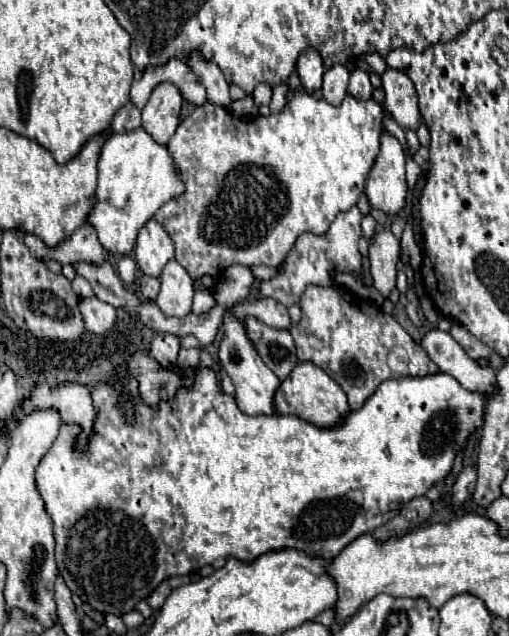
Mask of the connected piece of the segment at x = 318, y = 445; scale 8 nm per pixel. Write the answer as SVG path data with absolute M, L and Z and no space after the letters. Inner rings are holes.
M199 367L193 371L177 371L177 373L181 377L191 379L191 387L177 389L177 393L169 401L159 403L157 411L155 407L149 407L141 401L137 379L131 373L121 375L121 381L125 381L125 387L129 387L129 393L125 395L119 395L119 391L111 383L99 383L91 387L91 399L93 399L97 417L93 423L93 433L87 439L87 449L73 447L73 443L77 441L81 433L81 427L63 423L59 437L55 439L53 447L47 451L47 455L43 457L35 473L37 487L41 491L41 497L45 501L45 507L55 527L55 541L57 541L55 559L57 559L59 573L63 575L67 587L73 593L77 593L83 601L87 601L93 609L101 613L123 615L131 611L137 601L149 597L163 579L173 577L173 575L187 575L191 571L199 571L205 565L213 565L215 569L219 569L225 565L227 557L231 555L243 561L251 561L259 557L261 553L267 553L273 549L295 547L311 555L325 555L329 559L335 557L353 539L357 539L359 535L371 533L379 525L385 525L389 519L393 519L401 511L405 503L409 503L413 497L425 495L429 487L445 479L455 463L455 455L465 449L469 435L475 433L479 427L483 427L483 417L485 417L485 395L463 389L457 379L453 379L451 375L443 371L431 373L425 377L399 377L399 379L383 381L377 387L377 391L363 403L361 409L349 411L341 419L341 423L333 427L317 427L297 415L255 415L255 417L245 415L237 407L235 397L225 393L219 387L219 379L213 369ZM127 395L135 399L135 419L133 421L125 419L125 411L119 405L119 397L125 399Z

